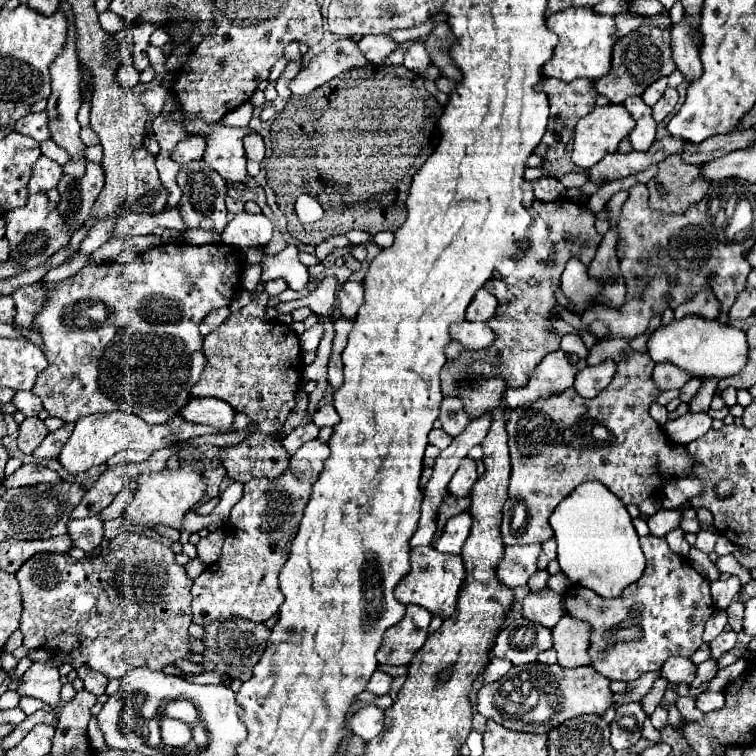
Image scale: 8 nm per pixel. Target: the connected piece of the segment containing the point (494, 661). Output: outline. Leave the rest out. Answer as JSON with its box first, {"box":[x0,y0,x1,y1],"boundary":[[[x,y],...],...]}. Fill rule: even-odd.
{"box":[482,656,512,684],"boundary":[[[492,656],[492,658],[490,658],[490,662],[486,664],[484,672],[482,672],[484,682],[486,682],[486,684],[490,684],[490,682],[498,680],[498,678],[500,678],[500,676],[504,676],[504,674],[506,674],[510,668],[512,668],[512,664],[508,664],[506,660],[500,660],[500,658]]]}

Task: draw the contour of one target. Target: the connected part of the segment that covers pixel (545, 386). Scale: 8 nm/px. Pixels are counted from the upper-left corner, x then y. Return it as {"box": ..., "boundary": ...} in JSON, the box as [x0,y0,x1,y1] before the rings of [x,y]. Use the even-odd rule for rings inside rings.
{"box":[504,350,580,410],"boundary":[[[556,350],[540,360],[528,378],[524,388],[508,388],[504,392],[504,408],[514,410],[518,406],[532,404],[540,398],[550,398],[572,388],[580,364],[572,364],[564,350]]]}

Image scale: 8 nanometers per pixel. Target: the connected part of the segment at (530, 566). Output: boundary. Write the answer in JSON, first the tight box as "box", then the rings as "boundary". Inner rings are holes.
{"box":[496,544,542,588],"boundary":[[[540,544],[504,546],[504,556],[496,568],[498,580],[508,588],[518,588],[528,584],[528,578],[538,570],[536,558],[540,550],[542,550]]]}

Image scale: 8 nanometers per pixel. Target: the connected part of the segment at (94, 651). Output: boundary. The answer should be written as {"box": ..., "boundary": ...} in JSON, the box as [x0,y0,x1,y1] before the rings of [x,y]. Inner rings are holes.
{"box":[16,534,194,678],"boundary":[[[120,534],[102,552],[82,560],[74,560],[70,554],[38,554],[24,562],[16,578],[24,600],[20,622],[24,646],[60,654],[62,662],[72,668],[88,666],[108,678],[124,678],[128,670],[138,666],[162,670],[178,660],[186,660],[192,650],[190,644],[194,638],[188,634],[188,626],[192,624],[192,580],[186,568],[176,562],[174,550],[162,542],[140,534]]]}

